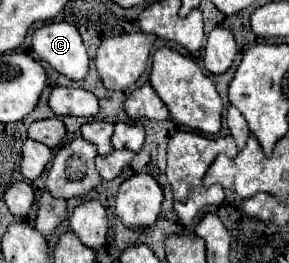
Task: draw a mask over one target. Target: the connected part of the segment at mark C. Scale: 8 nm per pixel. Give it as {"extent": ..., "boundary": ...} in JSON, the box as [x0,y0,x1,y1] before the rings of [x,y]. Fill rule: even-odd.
{"extent":[33,22,89,80],"boundary":[[[53,22],[37,28],[33,32],[33,50],[69,80],[85,80],[89,72],[89,56],[81,34],[67,22]]]}

